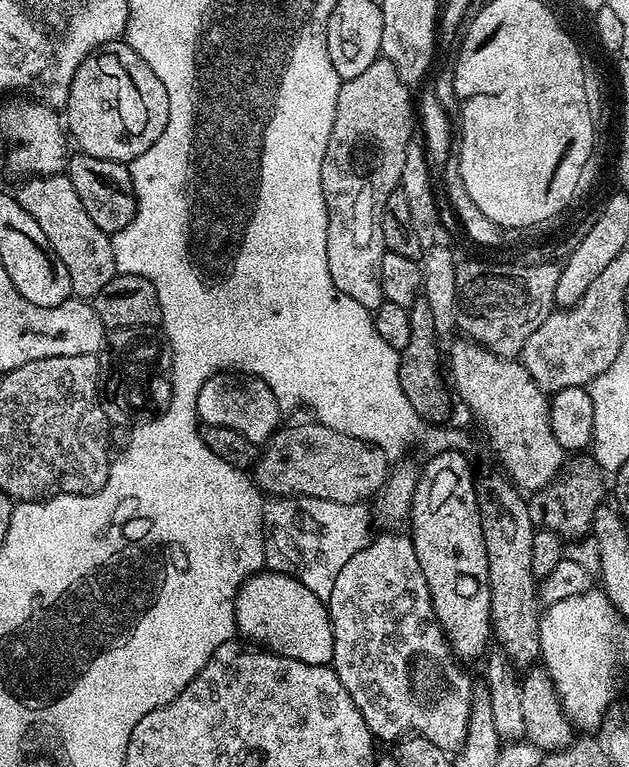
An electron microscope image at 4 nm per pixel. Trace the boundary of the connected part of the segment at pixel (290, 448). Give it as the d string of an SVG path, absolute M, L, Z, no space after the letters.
M311 422L312 424L296 424L293 428L287 428L287 426L281 427L277 430L271 437L269 437L267 443L263 445L262 451L259 453L258 459L254 465L254 479L261 489L265 493L270 493L273 497L280 498L293 498L292 496L302 496L301 498L312 497L314 499L324 499L329 500L334 503L342 504L358 504L367 501L367 496L375 497L377 493L383 489L385 482L388 481L390 475L390 467L388 468L388 463L390 463L390 457L385 451L385 449L377 448L375 444L367 444L364 440L359 440L354 438L350 434L342 434L338 430L334 430L330 426L321 424L319 422Z

